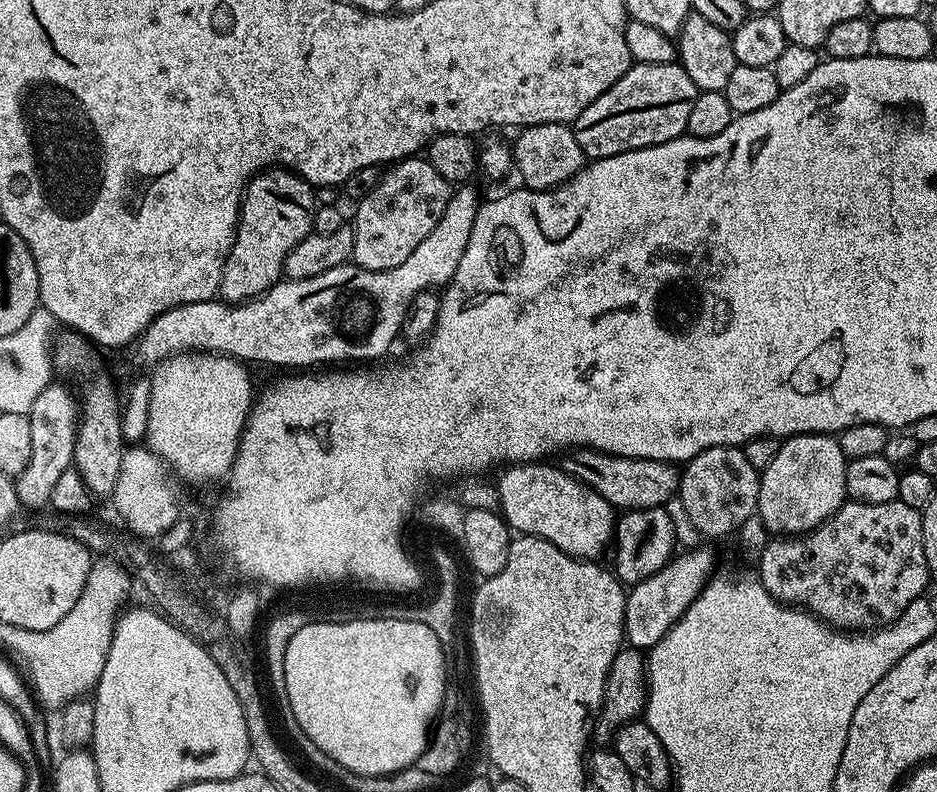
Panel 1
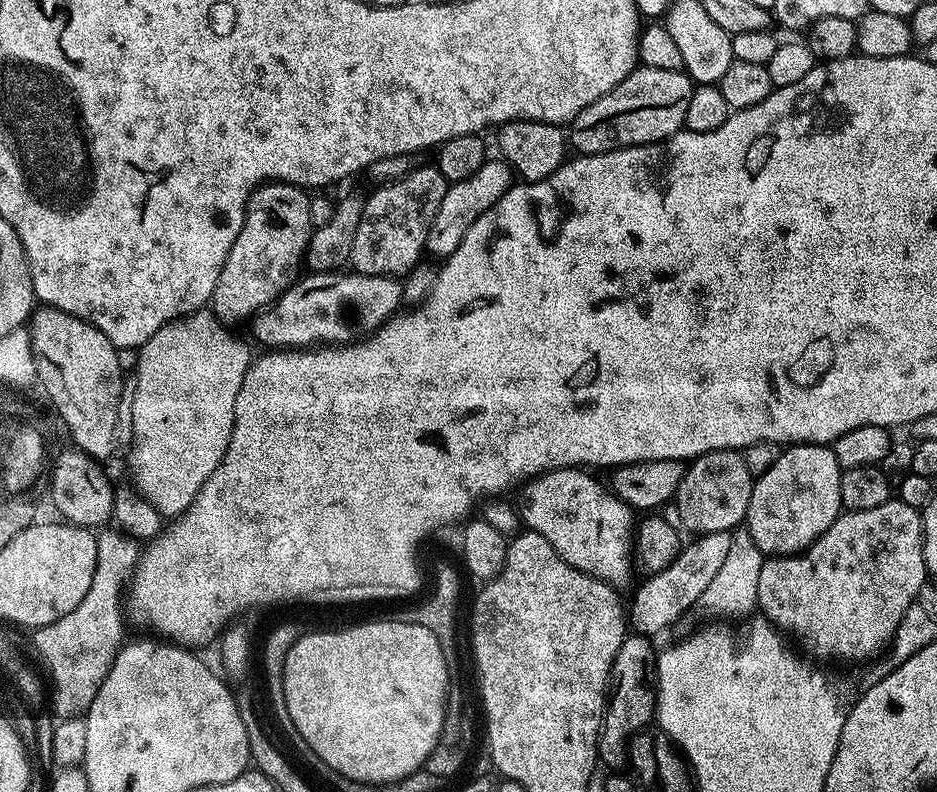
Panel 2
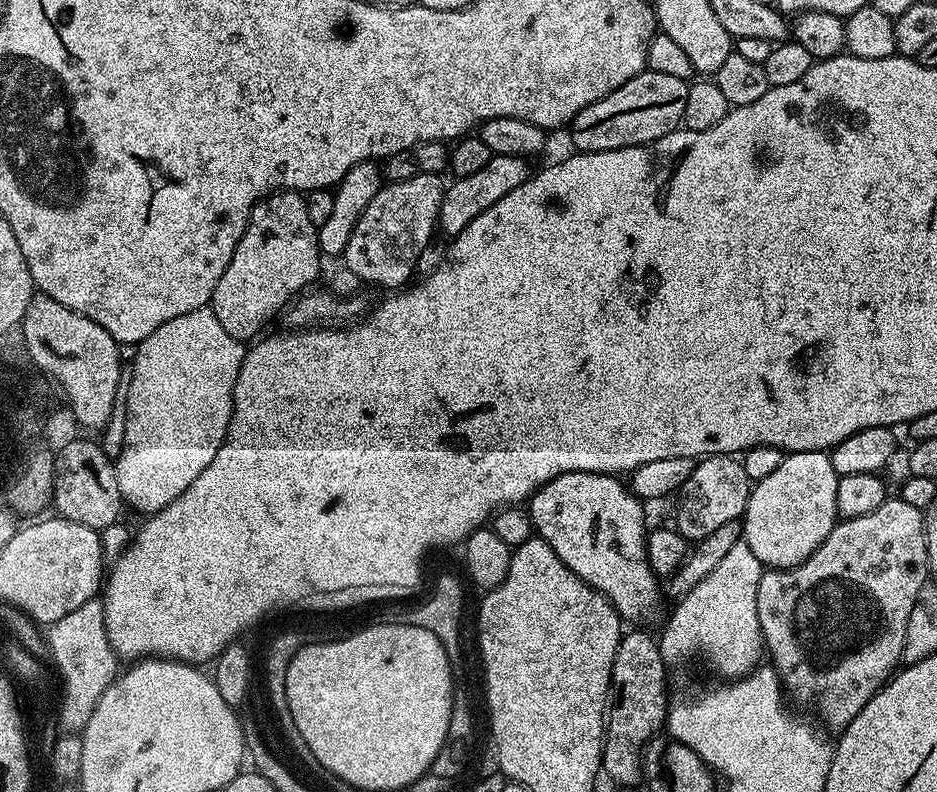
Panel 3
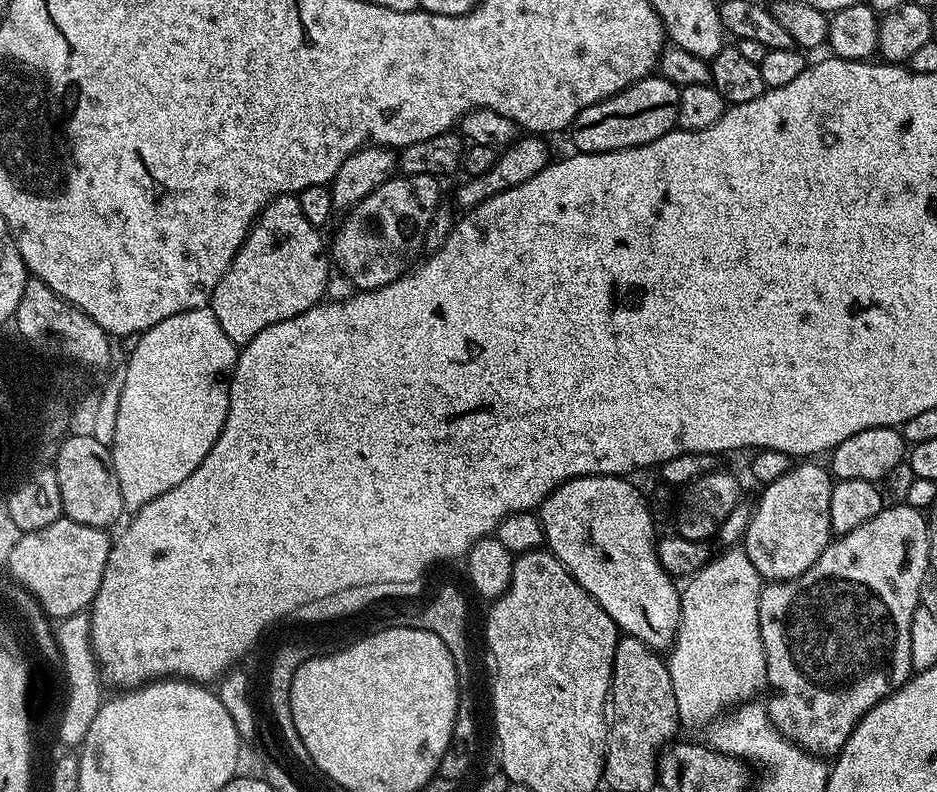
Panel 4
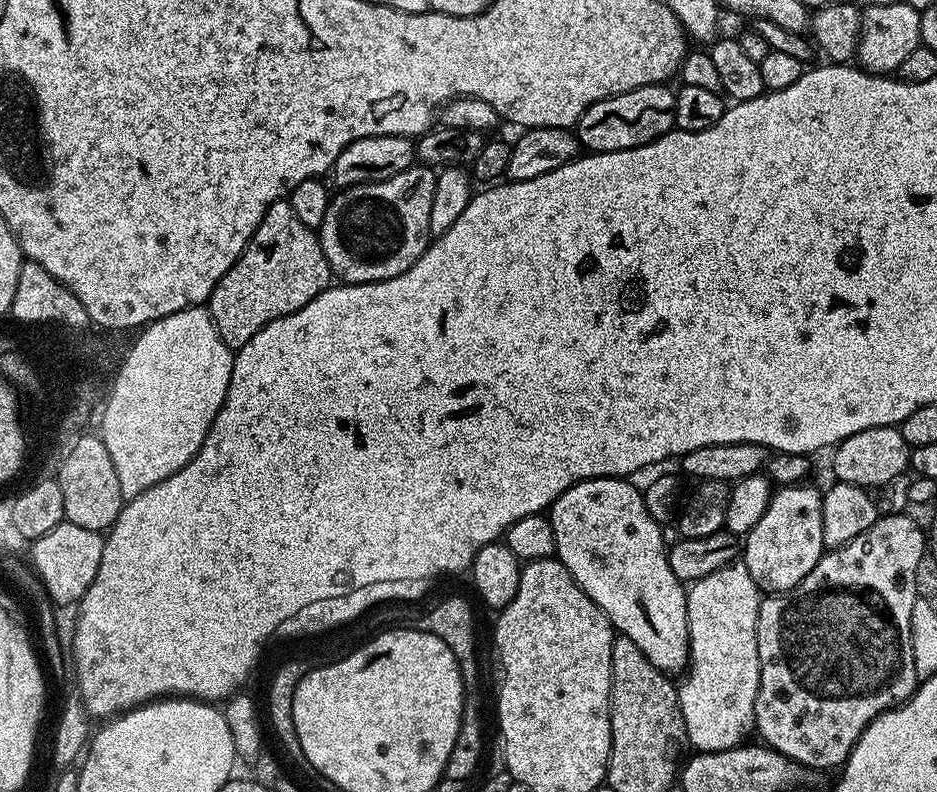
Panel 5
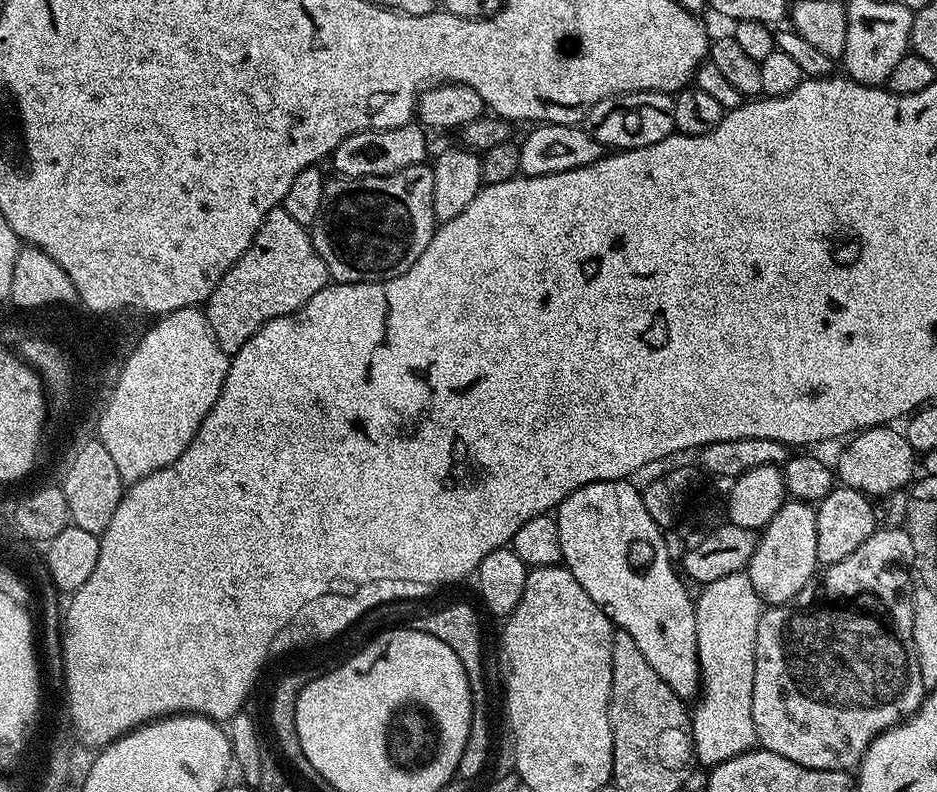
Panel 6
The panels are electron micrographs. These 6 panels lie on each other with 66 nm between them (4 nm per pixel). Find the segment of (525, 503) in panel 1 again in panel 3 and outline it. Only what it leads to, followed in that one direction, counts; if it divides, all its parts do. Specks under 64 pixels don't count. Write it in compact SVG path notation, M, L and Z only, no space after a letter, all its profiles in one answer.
M567 472L546 482L526 504L528 517L532 520L535 535L545 540L591 588L596 588L612 601L621 617L636 616L644 612L656 600L658 577L648 565L648 541L644 528L645 505L632 495L615 475L603 472Z

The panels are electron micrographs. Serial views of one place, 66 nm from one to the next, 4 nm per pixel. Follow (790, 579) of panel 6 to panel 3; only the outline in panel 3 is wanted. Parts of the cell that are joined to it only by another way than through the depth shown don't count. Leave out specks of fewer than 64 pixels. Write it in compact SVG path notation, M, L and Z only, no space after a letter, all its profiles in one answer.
M789 452L782 462L778 462L778 470L753 483L742 517L742 540L749 544L765 569L798 566L806 562L822 542L826 542L826 534L830 534L838 523L836 511L840 477L828 452Z

